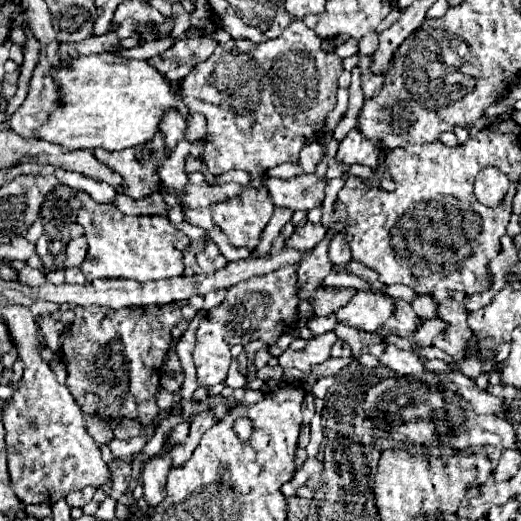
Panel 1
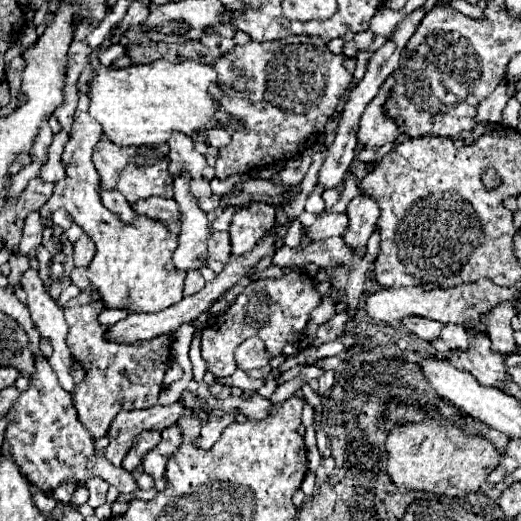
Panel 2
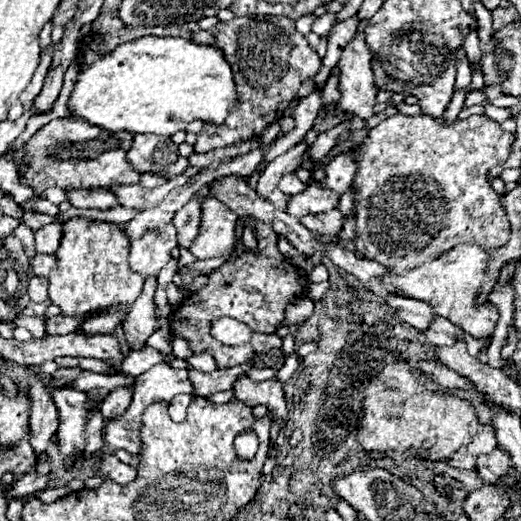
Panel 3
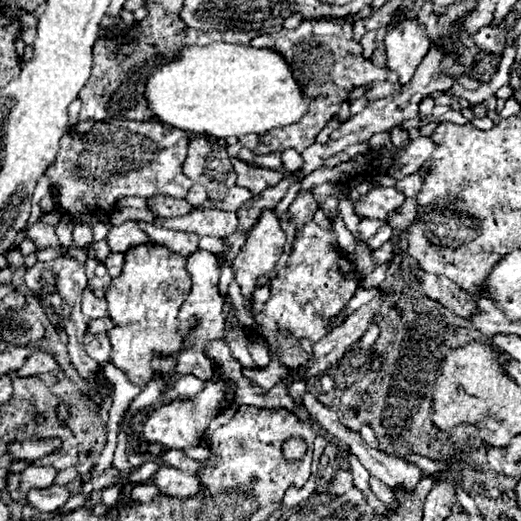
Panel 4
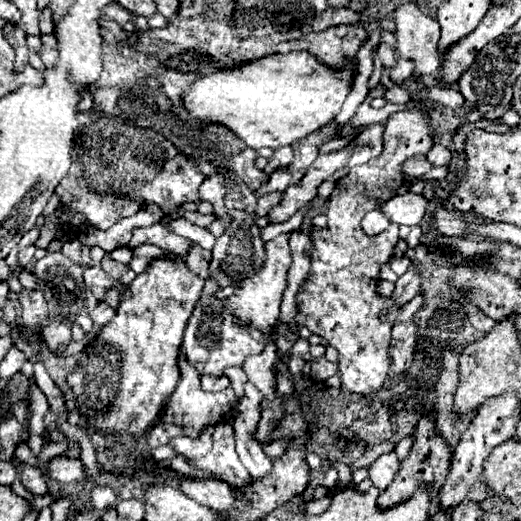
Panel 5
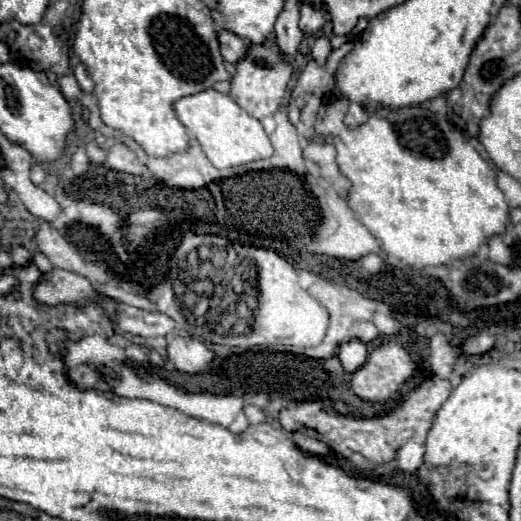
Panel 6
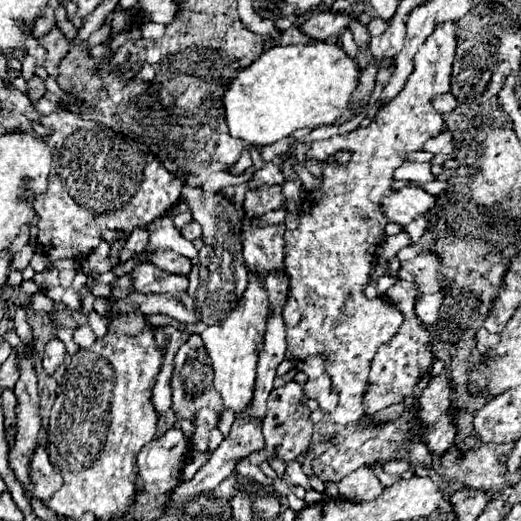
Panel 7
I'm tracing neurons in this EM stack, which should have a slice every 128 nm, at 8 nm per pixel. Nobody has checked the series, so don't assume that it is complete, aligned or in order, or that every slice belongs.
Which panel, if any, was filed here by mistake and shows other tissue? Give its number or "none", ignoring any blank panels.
6

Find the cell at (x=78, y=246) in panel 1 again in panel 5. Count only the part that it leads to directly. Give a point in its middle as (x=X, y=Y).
(x=156, y=234)

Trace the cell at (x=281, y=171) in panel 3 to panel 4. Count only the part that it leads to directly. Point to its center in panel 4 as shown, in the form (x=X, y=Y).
(x=303, y=209)

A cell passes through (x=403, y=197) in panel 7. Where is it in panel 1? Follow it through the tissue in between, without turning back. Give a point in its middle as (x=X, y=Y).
(x=307, y=237)

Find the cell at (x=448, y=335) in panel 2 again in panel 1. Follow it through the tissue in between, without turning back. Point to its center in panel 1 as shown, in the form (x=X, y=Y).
(x=424, y=336)

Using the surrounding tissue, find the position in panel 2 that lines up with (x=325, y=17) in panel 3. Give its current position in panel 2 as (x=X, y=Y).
(x=363, y=37)

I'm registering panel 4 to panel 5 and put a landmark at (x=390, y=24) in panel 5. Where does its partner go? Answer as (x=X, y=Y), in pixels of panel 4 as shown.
(x=378, y=14)

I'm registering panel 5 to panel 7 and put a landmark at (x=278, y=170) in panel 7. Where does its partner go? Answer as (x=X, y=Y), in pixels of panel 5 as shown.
(x=304, y=171)

